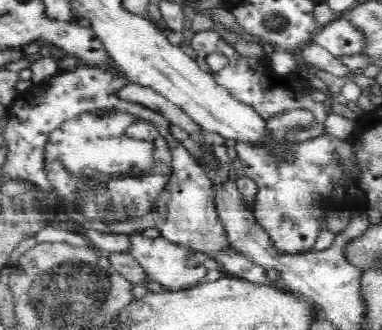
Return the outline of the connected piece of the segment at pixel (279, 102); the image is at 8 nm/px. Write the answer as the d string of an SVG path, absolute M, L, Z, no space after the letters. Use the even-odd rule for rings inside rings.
M206 29L206 31L196 32L191 39L191 46L196 50L198 57L195 61L202 71L212 74L214 79L222 86L225 87L231 94L246 105L252 106L266 121L276 116L284 115L288 111L308 111L312 113L315 119L315 125L309 127L306 130L300 130L299 132L293 131L287 135L287 139L293 140L293 143L299 144L305 141L310 141L312 138L330 137L326 132L326 117L330 115L331 109L327 102L316 101L312 97L312 85L313 82L304 78L300 78L294 71L287 75L276 75L272 67L271 58L268 59L267 49L264 53L264 57L246 57L246 55L240 55L234 47L230 46L220 33L214 29ZM212 53L222 53L228 63L226 67L213 73L210 67L206 63L206 58Z

